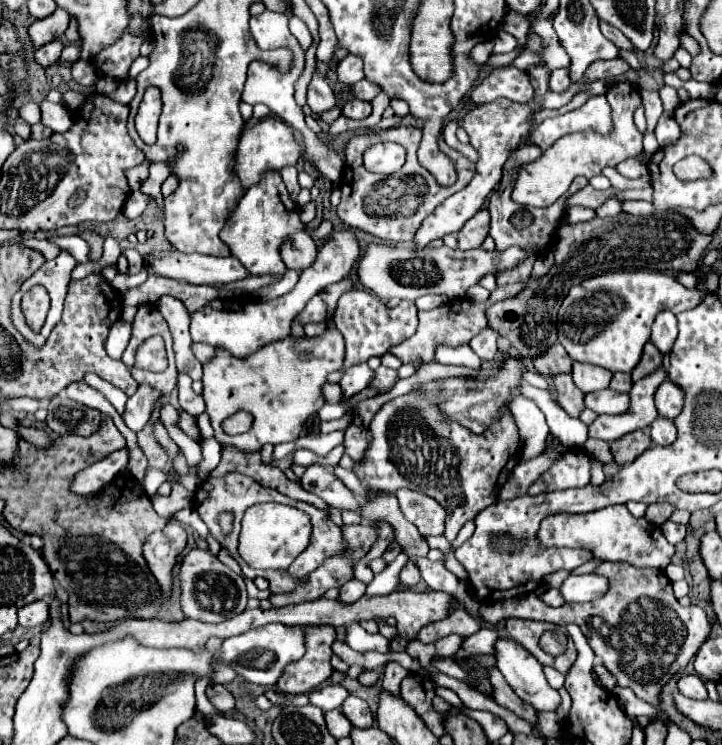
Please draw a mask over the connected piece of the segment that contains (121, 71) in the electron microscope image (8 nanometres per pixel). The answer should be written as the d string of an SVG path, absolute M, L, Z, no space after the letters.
M126 28L125 34L111 48L103 48L103 52L95 56L93 64L103 76L115 76L117 80L125 80L129 66L139 56L139 48L144 41L143 37L131 36Z

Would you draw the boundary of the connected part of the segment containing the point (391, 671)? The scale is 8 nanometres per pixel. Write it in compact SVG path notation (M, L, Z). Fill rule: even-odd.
M389 662L385 666L385 674L383 674L383 692L389 692L391 696L399 696L399 684L401 680L407 676L409 672L405 668L401 668L397 662Z

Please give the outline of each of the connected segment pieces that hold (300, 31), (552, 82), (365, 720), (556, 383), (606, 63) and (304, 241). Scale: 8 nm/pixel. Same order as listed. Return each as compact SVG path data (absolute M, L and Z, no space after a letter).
M292 15L289 17L289 29L306 51L311 46L313 40L306 24L295 15Z
M553 70L551 72L551 78L549 78L549 88L555 90L555 92L563 92L571 86L571 80L567 76L567 70Z
M347 696L341 706L341 712L357 728L369 728L373 724L373 714L371 714L367 702L357 696Z
M555 374L553 376L553 400L573 418L585 410L583 392L573 384L571 374Z
M613 58L613 60L595 60L587 68L587 76L583 80L607 80L613 76L619 76L629 70L629 64L623 58Z
M307 230L295 232L287 242L281 244L281 258L287 268L293 270L305 270L311 266L317 254L317 244L311 236L307 236Z

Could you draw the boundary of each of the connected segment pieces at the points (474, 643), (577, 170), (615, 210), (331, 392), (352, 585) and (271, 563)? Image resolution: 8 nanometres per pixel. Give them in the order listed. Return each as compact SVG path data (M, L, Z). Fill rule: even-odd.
M481 629L463 640L459 650L451 657L455 661L476 654L493 654L497 630Z
M613 84L607 90L607 102L611 106L611 116L613 116L613 128L609 134L599 134L595 130L585 130L585 132L575 132L559 138L551 148L547 148L537 160L523 164L519 168L517 182L513 186L511 198L521 204L521 206L551 206L559 196L567 192L571 186L573 178L585 176L593 178L601 174L603 168L607 166L617 166L619 162L627 158L637 158L643 152L643 134L637 130L633 122L633 112L641 104L639 88L633 84Z
M607 200L603 206L597 208L597 216L617 216L621 212L621 202Z
M327 383L323 386L323 396L325 396L327 403L334 404L339 402L343 396L343 392L338 383Z
M353 578L353 580L349 580L347 584L343 584L341 588L339 588L339 602L341 604L353 604L353 602L357 602L363 594L365 594L365 584L363 582L359 582L357 578Z
M259 504L251 506L241 520L239 556L251 568L279 568L285 570L301 554L302 539L310 536L312 528L309 516L295 507L283 504Z

